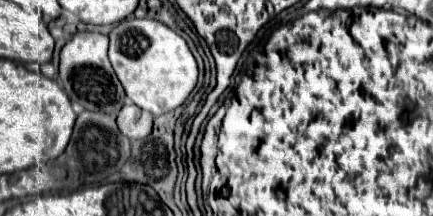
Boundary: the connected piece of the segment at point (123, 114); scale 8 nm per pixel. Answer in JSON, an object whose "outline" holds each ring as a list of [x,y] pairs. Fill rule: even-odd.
{"outline":[[[134,104],[122,106],[122,110],[118,114],[118,128],[130,140],[146,138],[152,130],[152,122],[154,122],[154,116]]]}

